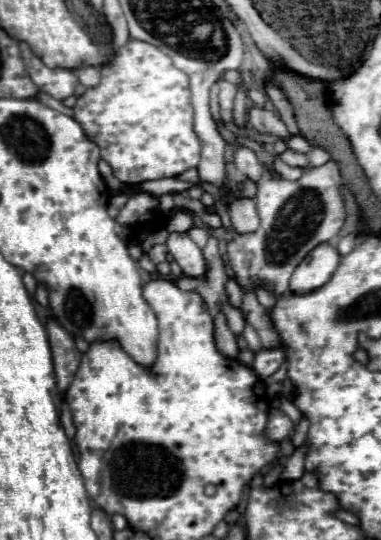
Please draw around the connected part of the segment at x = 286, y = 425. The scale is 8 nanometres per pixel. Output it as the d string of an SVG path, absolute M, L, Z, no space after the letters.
M272 409L270 417L268 417L268 425L264 429L264 437L268 441L272 441L272 443L274 443L272 437L278 437L278 443L280 443L280 441L284 441L288 437L290 429L292 429L292 421L288 419L288 415L284 415L278 409Z

